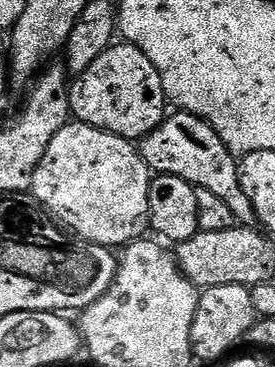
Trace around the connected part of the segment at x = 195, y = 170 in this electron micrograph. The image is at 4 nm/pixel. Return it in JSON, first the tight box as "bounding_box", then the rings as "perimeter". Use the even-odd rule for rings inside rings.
{"bounding_box":[140,111,258,226],"perimeter":[[[185,111],[171,112],[166,120],[160,123],[160,127],[156,127],[156,131],[142,138],[140,152],[147,167],[155,174],[176,175],[195,189],[212,191],[212,195],[217,195],[229,207],[239,226],[258,225],[252,199],[248,199],[248,195],[244,195],[244,187],[240,187],[235,154],[222,142],[209,121],[203,121],[202,118]]]}

